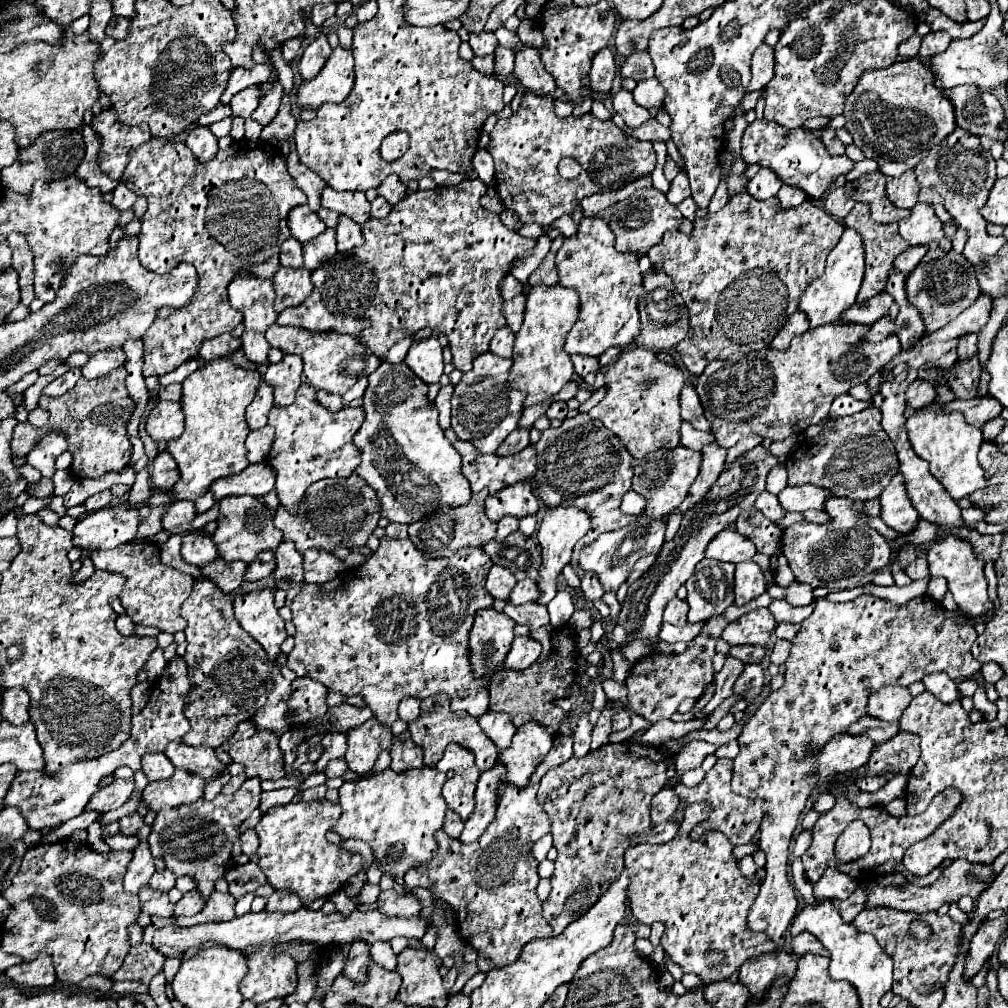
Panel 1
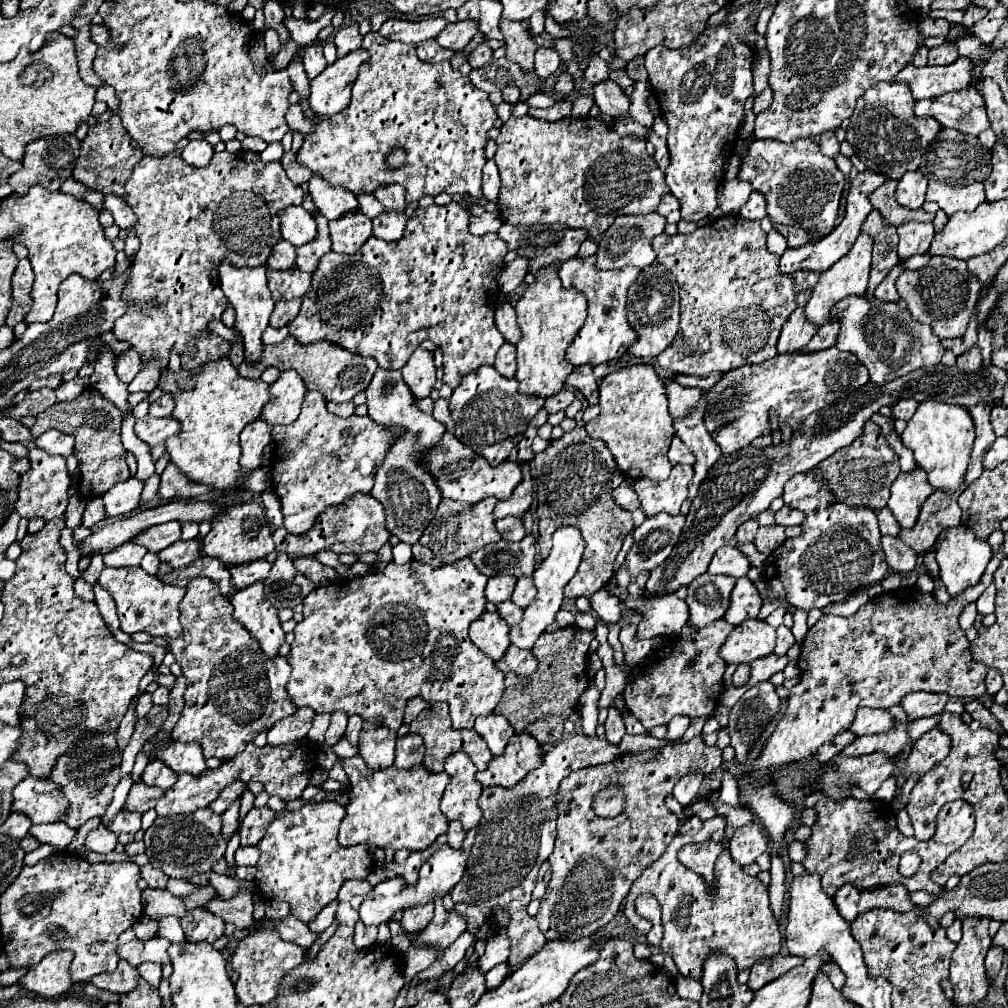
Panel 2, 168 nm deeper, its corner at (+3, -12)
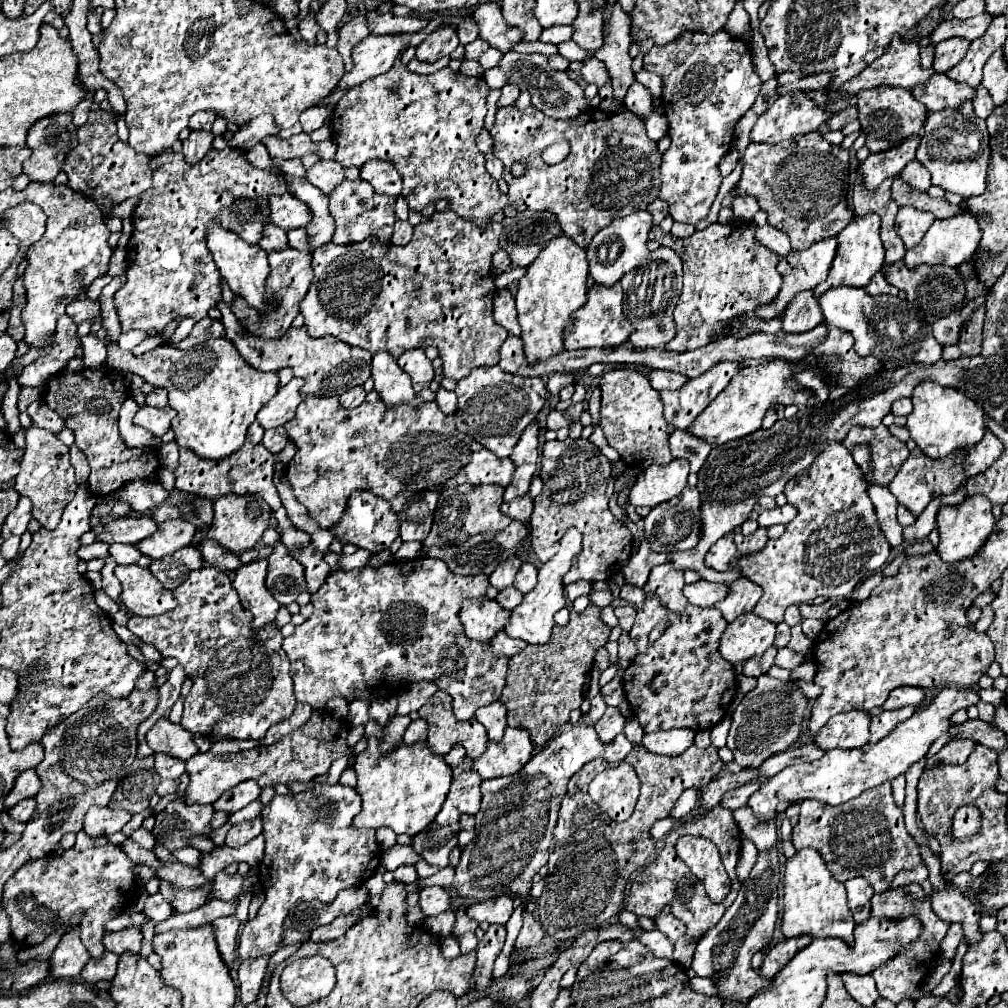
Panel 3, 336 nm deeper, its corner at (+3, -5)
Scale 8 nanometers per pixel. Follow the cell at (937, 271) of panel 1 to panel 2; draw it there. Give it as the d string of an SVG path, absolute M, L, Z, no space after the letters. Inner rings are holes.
M932 257L922 269L916 271L902 271L896 279L896 289L900 297L906 301L912 317L916 321L928 323L934 329L934 335L940 339L946 337L962 337L970 313L980 297L982 283L968 271L966 261L958 261L952 257Z

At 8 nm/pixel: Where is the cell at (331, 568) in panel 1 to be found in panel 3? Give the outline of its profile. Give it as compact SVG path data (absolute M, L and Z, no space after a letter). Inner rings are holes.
M252 422L248 428L248 436L244 446L230 454L230 458L222 458L222 462L206 462L204 458L196 458L196 454L192 450L180 448L180 464L174 470L174 478L176 478L176 488L182 492L190 492L196 496L204 496L204 498L220 498L224 494L260 494L270 508L276 512L276 520L280 522L280 534L282 534L282 544L294 552L294 550L302 550L310 544L310 536L304 530L296 530L294 524L288 520L286 510L282 508L282 502L278 498L278 492L272 484L272 474L274 474L274 458L272 454L266 450L266 446L262 444L262 434L264 428L258 422Z

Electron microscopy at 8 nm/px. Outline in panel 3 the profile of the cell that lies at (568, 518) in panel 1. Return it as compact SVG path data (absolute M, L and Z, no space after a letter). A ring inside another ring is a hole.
M570 528L564 536L562 536L562 542L560 542L560 550L540 566L538 570L538 584L532 592L528 592L522 600L522 604L518 608L512 610L512 616L510 616L510 622L504 626L504 632L510 636L510 638L520 638L520 640L526 640L528 644L546 644L550 640L550 632L552 632L552 626L556 624L554 622L554 614L564 608L566 600L564 600L564 588L562 588L562 576L570 570L574 558L578 558L582 550L582 534L578 534L578 530Z

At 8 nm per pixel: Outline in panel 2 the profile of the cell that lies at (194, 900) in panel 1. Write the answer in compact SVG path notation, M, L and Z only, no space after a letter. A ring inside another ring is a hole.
M192 909L182 917L182 929L186 933L186 939L190 943L198 943L198 941L216 941L224 935L224 927L226 923L210 913L206 913L206 909Z

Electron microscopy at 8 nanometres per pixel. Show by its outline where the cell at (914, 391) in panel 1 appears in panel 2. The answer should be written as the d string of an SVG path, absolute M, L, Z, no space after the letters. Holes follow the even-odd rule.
M902 399L902 401L898 401L898 403L892 407L892 417L894 417L894 419L904 419L904 421L908 421L908 419L916 413L916 409L918 409L918 403L914 403L914 401L910 401L910 399Z

